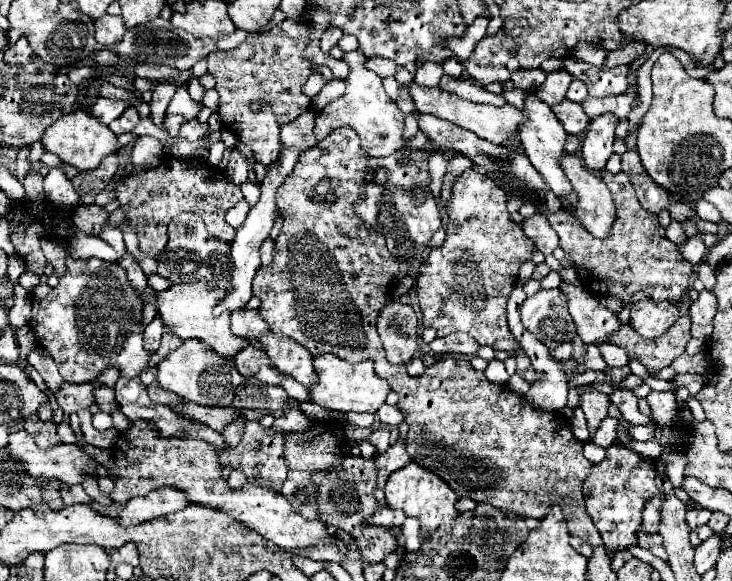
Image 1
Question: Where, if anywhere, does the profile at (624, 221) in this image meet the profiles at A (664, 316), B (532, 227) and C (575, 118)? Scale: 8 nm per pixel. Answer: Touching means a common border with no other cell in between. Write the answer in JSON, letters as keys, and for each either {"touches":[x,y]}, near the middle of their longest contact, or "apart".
{"A":{"touches":[661,300]},"B":{"touches":[553,230]},"C":"apart"}

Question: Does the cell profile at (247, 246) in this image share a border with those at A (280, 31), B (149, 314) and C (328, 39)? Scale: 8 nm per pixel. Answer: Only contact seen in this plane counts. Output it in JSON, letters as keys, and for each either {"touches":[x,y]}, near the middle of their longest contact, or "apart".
{"A":{"touches":[278,157]},"B":"apart","C":"apart"}

